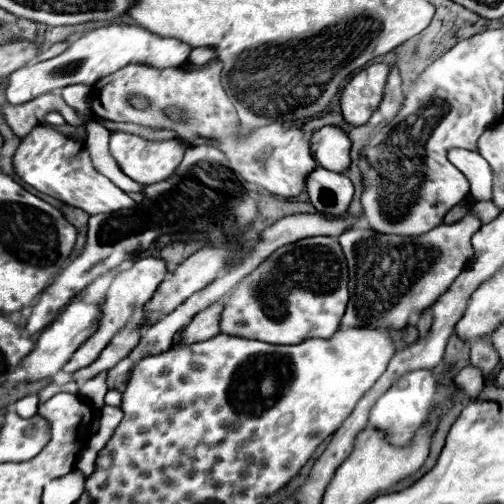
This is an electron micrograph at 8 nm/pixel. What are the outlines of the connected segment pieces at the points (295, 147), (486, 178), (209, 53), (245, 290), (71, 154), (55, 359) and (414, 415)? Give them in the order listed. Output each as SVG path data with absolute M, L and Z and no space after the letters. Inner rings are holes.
M212 61L206 69L202 67L194 71L184 71L182 67L156 69L144 63L130 63L118 69L116 73L108 75L106 79L98 81L96 89L100 93L98 99L106 109L110 121L130 121L148 127L166 127L176 131L176 137L182 139L186 145L216 145L228 157L232 169L246 183L256 183L276 197L296 199L302 193L306 193L304 177L308 177L308 173L312 173L312 169L316 169L318 165L310 153L310 143L306 141L304 133L298 127L270 123L240 137L240 119L220 83L220 71L222 65L218 61ZM130 93L140 93L148 97L150 109L132 109L126 103L126 97ZM172 105L184 109L184 113L188 113L188 121L172 121L170 117L164 117L164 109L170 109Z
M452 149L448 159L466 175L470 183L470 195L476 201L488 201L492 195L492 170L478 151Z
M196 47L196 49L192 49L188 59L194 65L204 65L204 63L210 63L212 59L216 59L216 51L212 47Z
M308 237L294 243L292 247L294 247L292 251L290 247L284 247L274 255L270 255L256 267L256 271L244 277L244 283L240 283L232 293L228 293L220 317L220 333L274 345L296 345L310 337L328 339L336 333L348 305L348 267L338 239Z
M36 125L18 145L12 163L16 175L24 183L32 185L44 195L78 207L90 215L110 214L120 209L132 209L132 205L136 205L136 201L126 191L122 191L118 185L108 181L108 177L104 177L92 167L88 151L82 143L72 141L70 137L52 129L50 125Z
M74 299L72 303L66 305L66 309L56 317L54 323L50 323L42 333L40 339L34 347L34 351L24 359L22 367L28 371L26 381L38 381L46 377L54 377L64 363L72 357L72 353L96 331L96 325L100 323L100 303L86 303L84 299Z
M414 369L412 373L404 373L404 377L400 377L400 381L396 381L396 385L392 385L392 389L388 389L376 401L376 405L372 407L368 423L372 427L378 427L378 429L392 433L392 435L388 435L388 441L392 445L406 445L406 443L410 443L414 431L428 417L434 397L436 397L434 373L430 369Z

